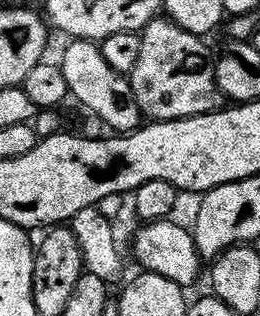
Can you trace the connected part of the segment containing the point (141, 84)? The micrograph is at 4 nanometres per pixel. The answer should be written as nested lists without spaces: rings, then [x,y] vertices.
[[[166,18],[149,20],[140,29],[138,41],[140,42],[140,54],[136,54],[136,66],[128,73],[128,79],[132,86],[132,94],[136,98],[136,106],[141,110],[143,117],[155,120],[179,120],[196,114],[208,114],[217,108],[223,107],[224,97],[218,88],[214,77],[214,69],[202,57],[202,52],[194,48],[198,44],[199,37],[195,33],[184,30],[179,24]]]

